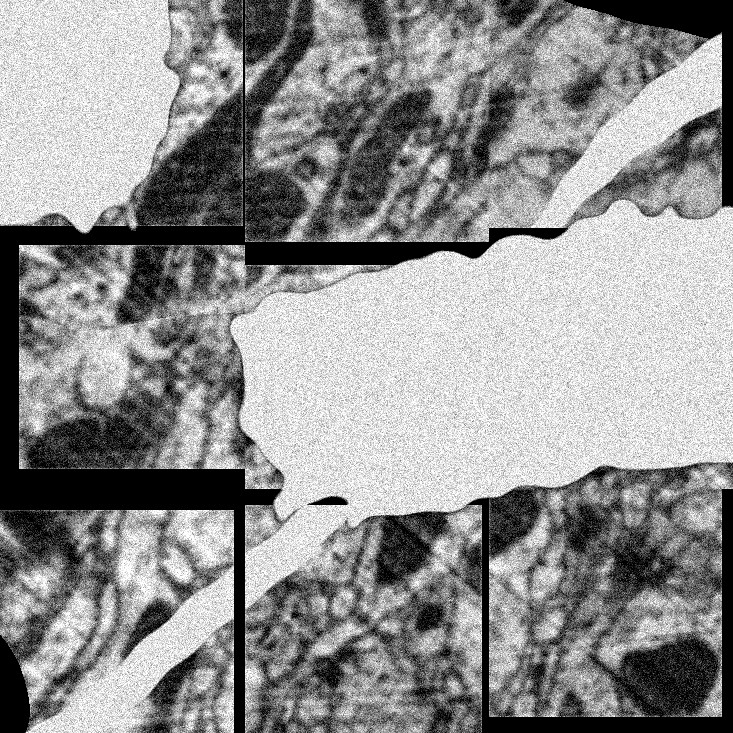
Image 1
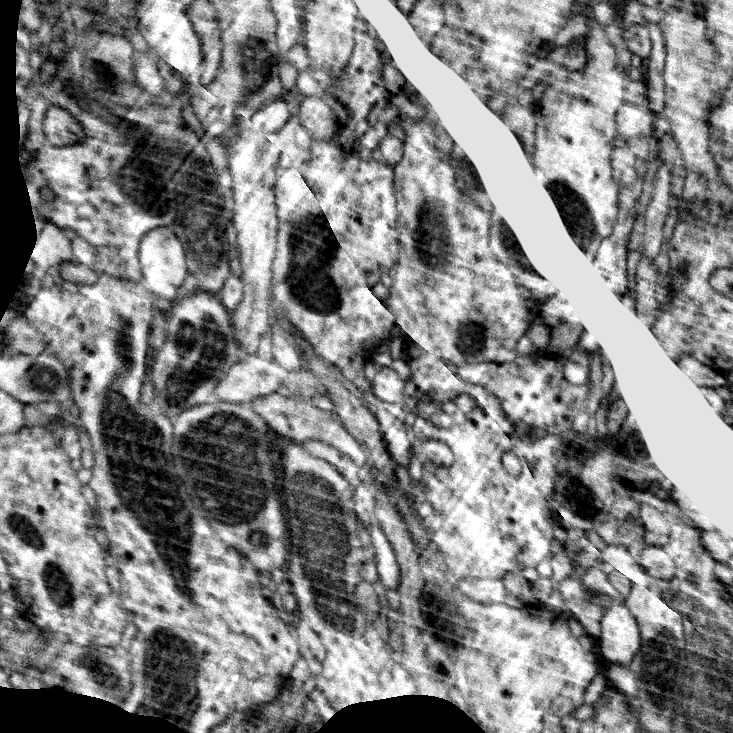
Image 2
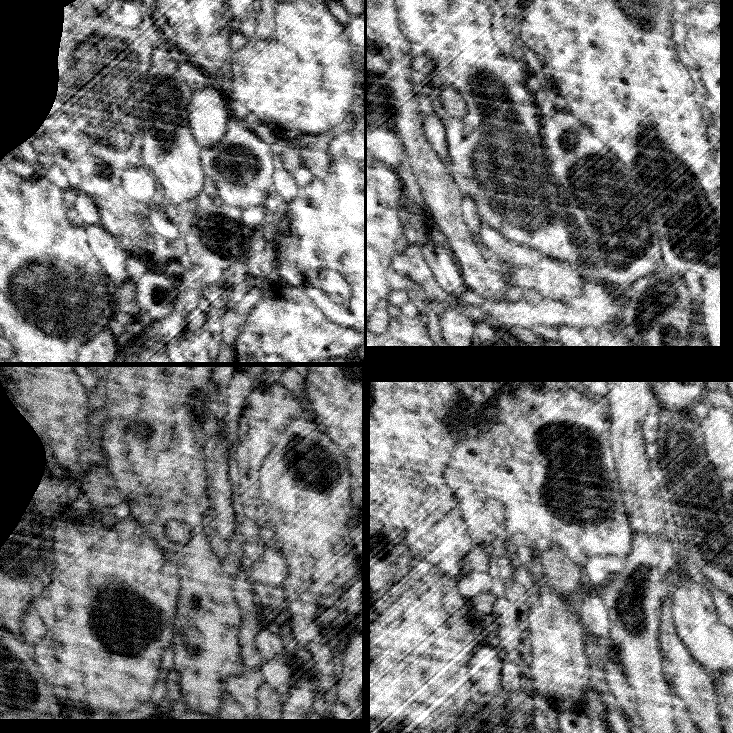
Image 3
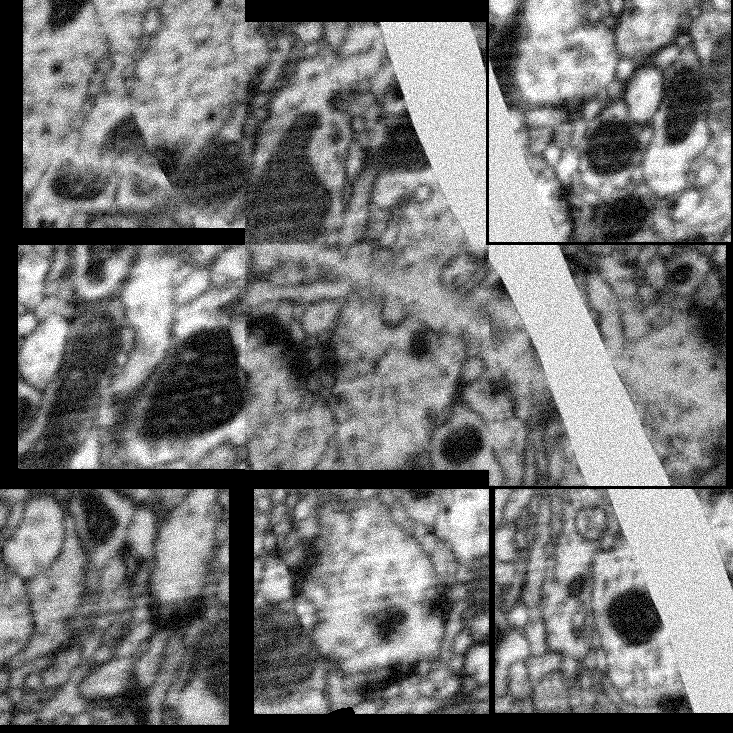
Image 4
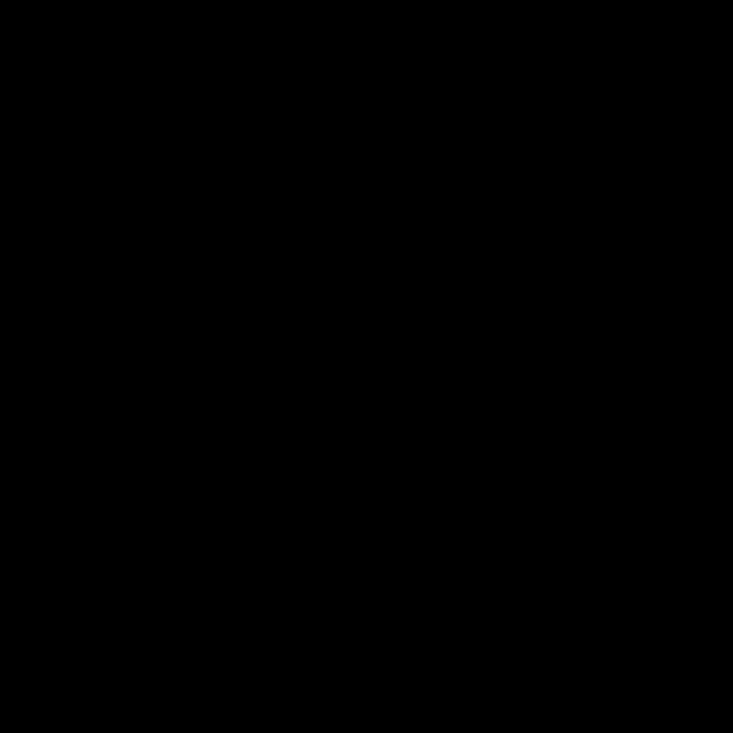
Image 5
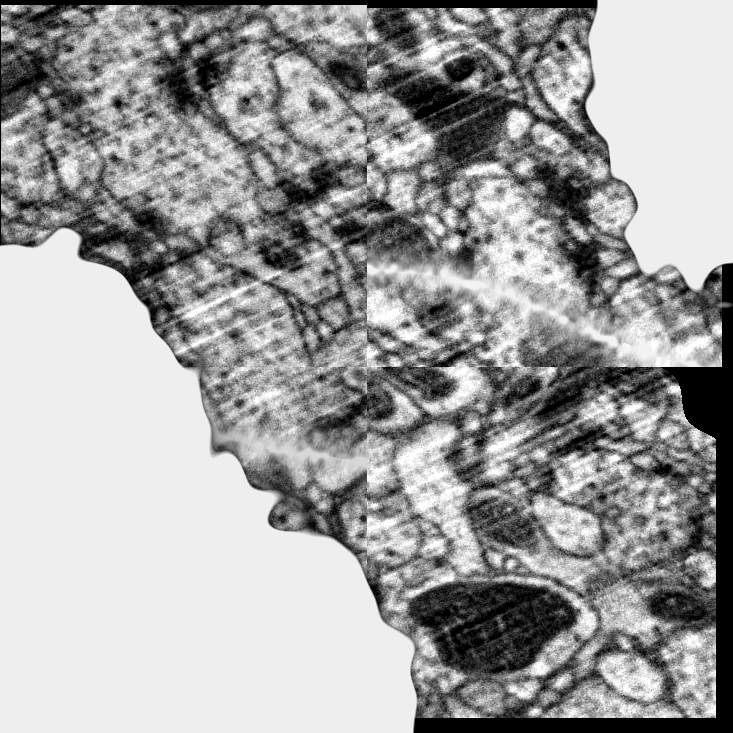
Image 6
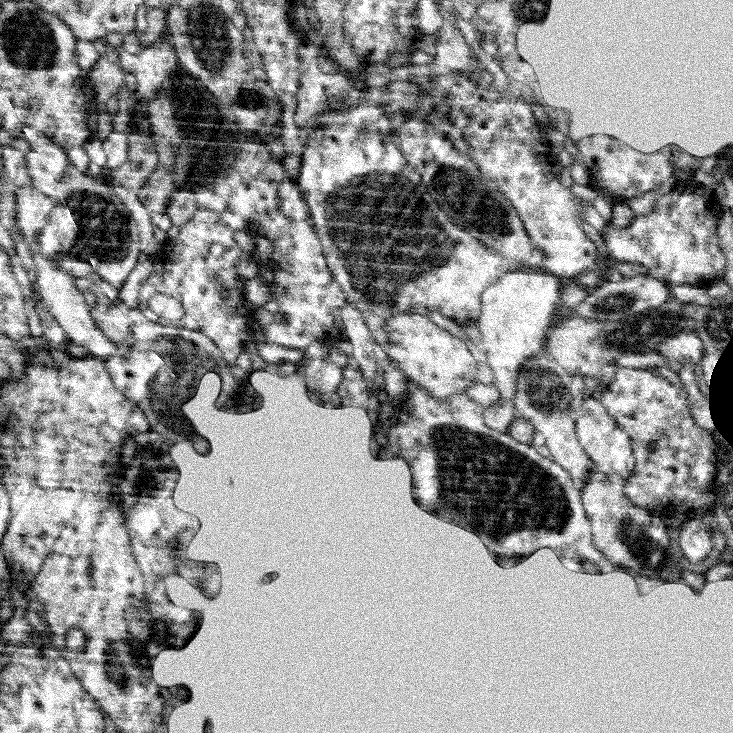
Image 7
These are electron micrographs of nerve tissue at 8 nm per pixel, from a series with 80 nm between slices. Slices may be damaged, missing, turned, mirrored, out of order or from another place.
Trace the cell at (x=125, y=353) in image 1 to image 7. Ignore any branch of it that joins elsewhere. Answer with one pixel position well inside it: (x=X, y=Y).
(x=609, y=445)

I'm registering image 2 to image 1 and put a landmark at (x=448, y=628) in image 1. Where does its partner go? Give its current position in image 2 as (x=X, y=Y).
(x=529, y=128)

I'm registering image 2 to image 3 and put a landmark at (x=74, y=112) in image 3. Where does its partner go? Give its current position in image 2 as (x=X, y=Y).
(x=720, y=634)

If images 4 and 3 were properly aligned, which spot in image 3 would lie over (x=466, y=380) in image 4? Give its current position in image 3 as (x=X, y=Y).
(x=303, y=397)

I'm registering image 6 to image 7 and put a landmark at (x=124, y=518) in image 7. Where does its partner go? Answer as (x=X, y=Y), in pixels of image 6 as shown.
(x=207, y=114)

